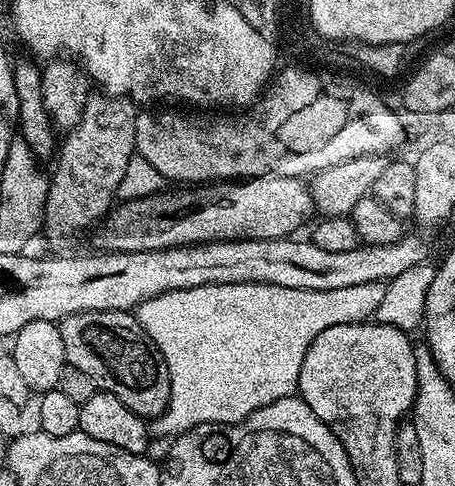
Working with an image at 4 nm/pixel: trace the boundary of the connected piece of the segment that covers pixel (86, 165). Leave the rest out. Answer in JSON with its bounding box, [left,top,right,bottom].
[44,95,136,244]

